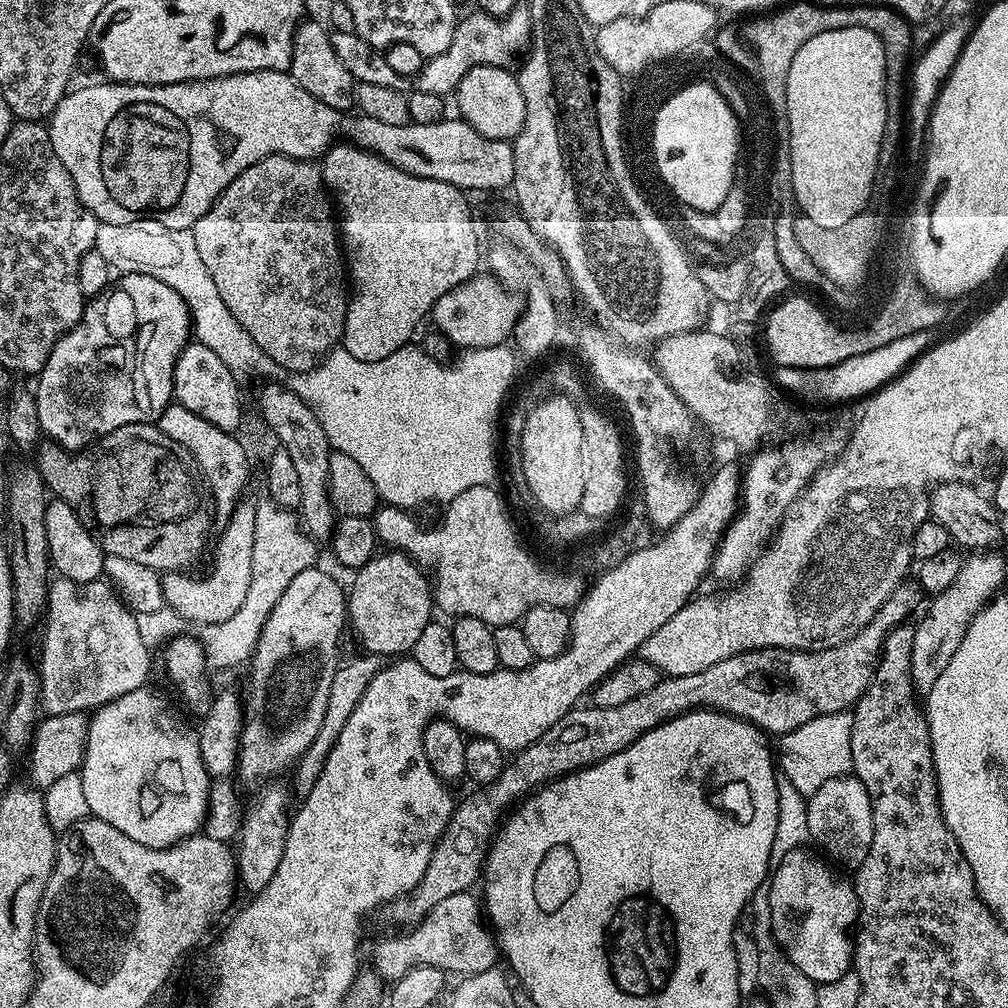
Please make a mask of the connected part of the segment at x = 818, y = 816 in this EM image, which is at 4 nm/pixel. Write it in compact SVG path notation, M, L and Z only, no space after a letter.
M845 774L830 778L830 782L822 782L816 793L807 797L808 834L830 856L837 865L859 867L869 853L870 843L874 838L874 818L870 806L870 794L866 794L866 786L854 774Z

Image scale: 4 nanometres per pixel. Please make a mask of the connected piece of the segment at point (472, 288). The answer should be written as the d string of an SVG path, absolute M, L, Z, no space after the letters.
M480 274L459 284L454 290L442 294L434 302L430 320L436 323L435 331L444 337L449 345L457 349L489 348L504 344L515 333L516 320L520 317L522 304L519 299L508 300L509 293L491 275Z

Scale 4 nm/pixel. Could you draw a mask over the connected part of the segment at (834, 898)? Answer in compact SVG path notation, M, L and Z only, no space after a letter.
M799 847L785 851L781 855L784 857L775 861L766 887L770 898L772 937L783 948L784 957L819 986L842 978L853 967L854 929L856 917L860 914L860 903L856 897L855 883L849 877L847 880L846 877L839 876L831 863L823 864L818 857L804 851L808 850Z

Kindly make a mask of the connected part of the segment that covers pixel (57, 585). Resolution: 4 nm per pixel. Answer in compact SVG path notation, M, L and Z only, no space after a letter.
M63 578L53 579L48 586L48 607L43 628L44 645L40 648L38 671L40 703L47 715L87 713L149 683L148 671L152 668L152 660L148 657L151 656L150 649L142 644L135 615L114 591L112 584L103 579L91 580L85 584Z

